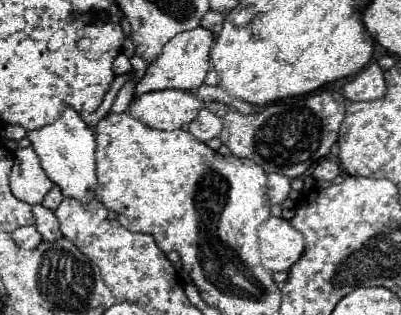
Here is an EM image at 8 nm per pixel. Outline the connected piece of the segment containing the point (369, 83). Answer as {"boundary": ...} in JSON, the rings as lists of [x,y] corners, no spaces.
{"boundary":[[[376,62],[362,68],[344,86],[344,98],[348,100],[374,100],[374,98],[380,98],[382,94],[384,94],[384,78]]]}

